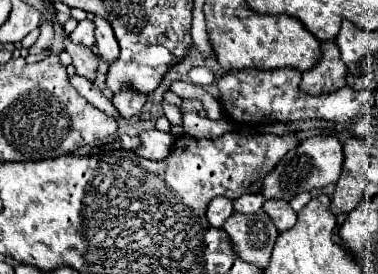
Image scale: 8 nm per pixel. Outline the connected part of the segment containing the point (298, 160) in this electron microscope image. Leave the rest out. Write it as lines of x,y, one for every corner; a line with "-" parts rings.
315,136
305,142
301,142
295,150
285,154
281,162
265,176
263,182
263,198
273,198
273,200
285,200
291,202
299,192
309,192
317,188
325,188
327,184
333,184
339,180
343,166
343,146
337,138
333,136

